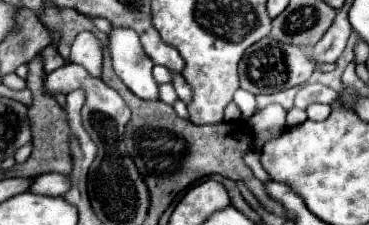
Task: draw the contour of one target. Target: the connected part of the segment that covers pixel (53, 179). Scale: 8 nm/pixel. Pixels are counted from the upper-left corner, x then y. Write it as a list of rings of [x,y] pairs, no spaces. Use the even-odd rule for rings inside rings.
[[[42,174],[36,176],[30,184],[30,192],[34,194],[46,194],[46,196],[62,196],[68,190],[68,176],[66,174]]]

